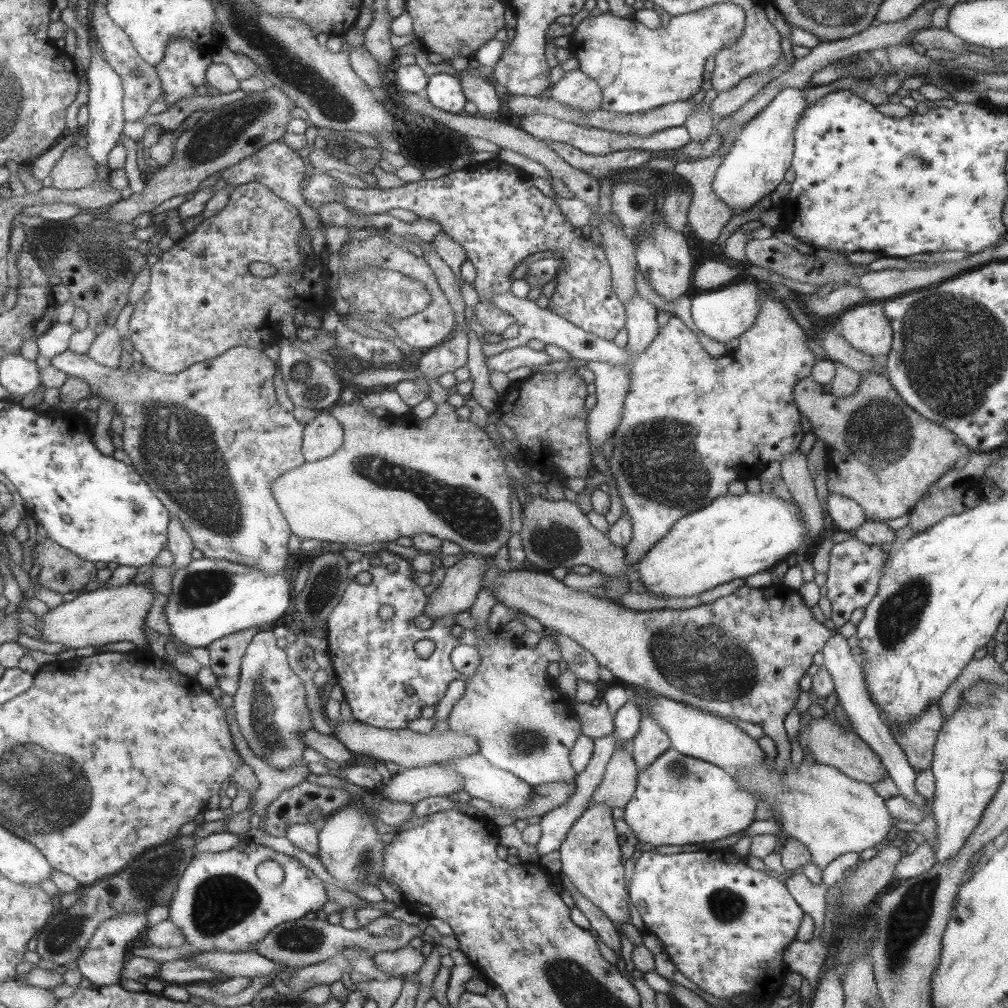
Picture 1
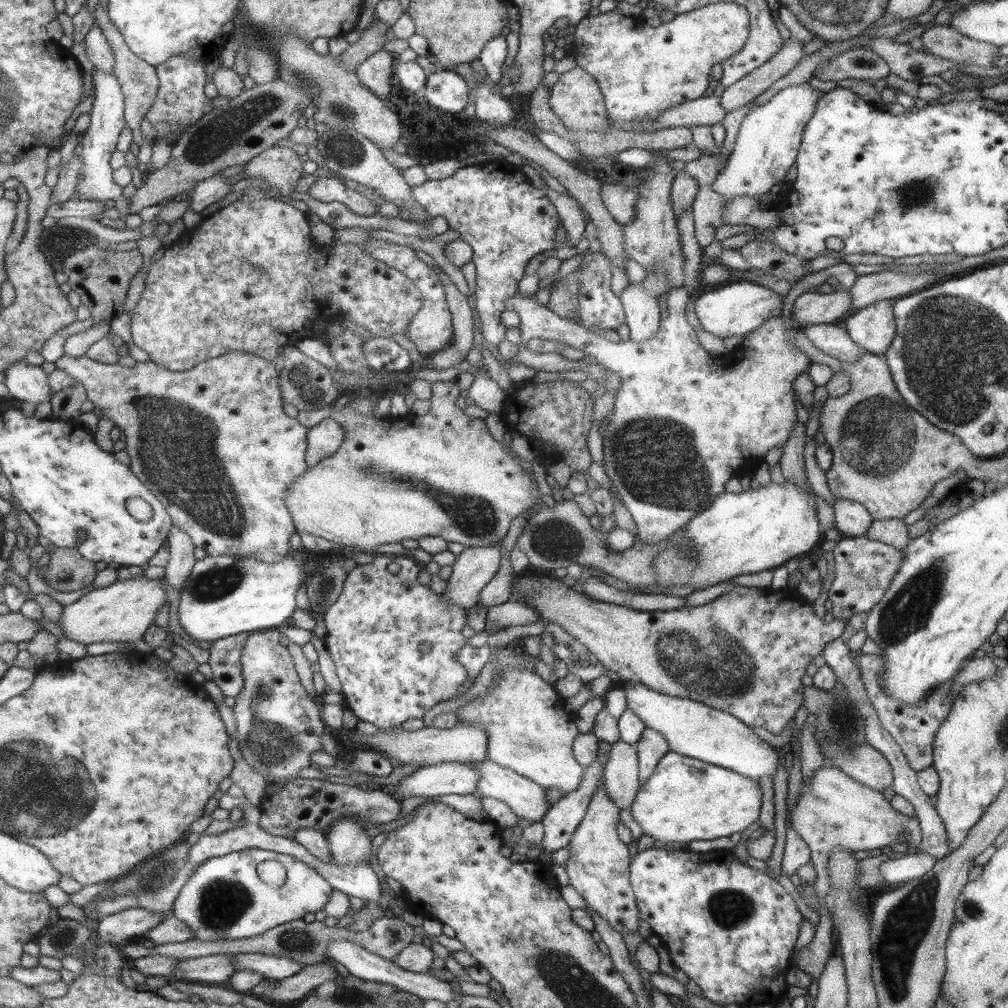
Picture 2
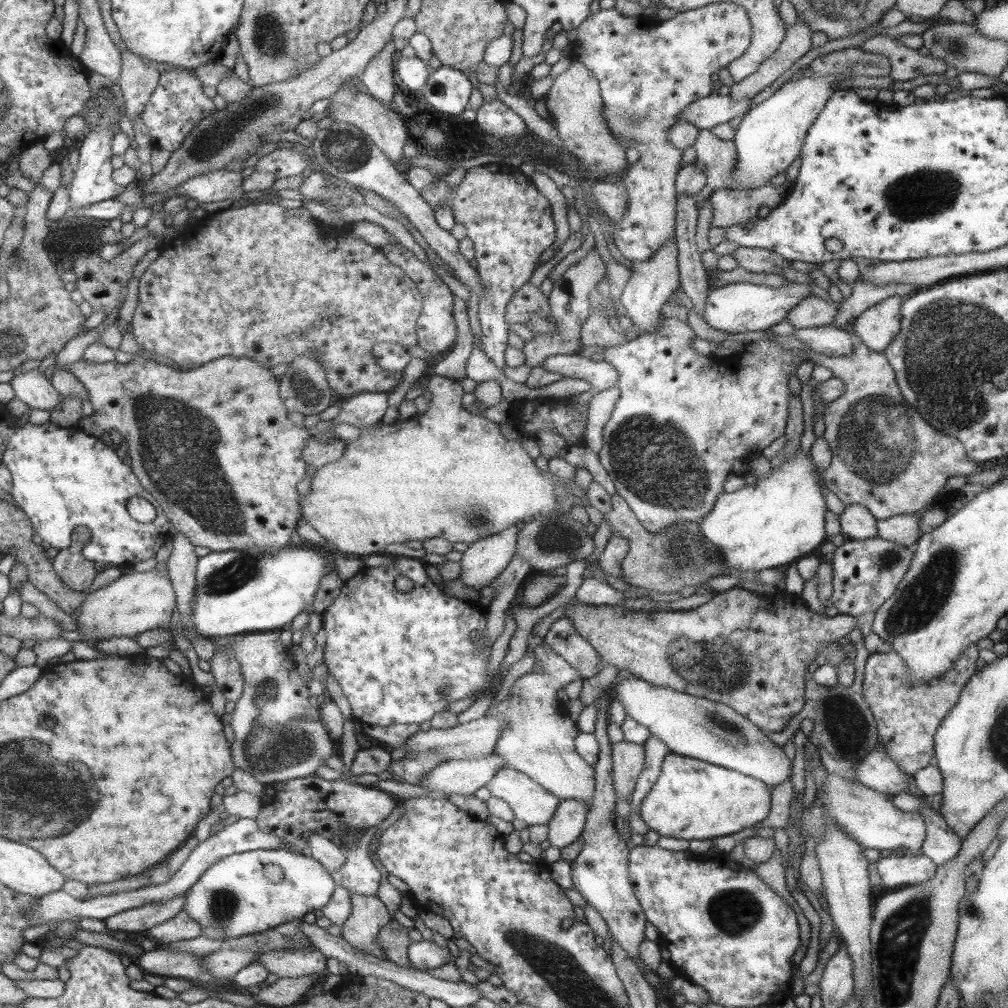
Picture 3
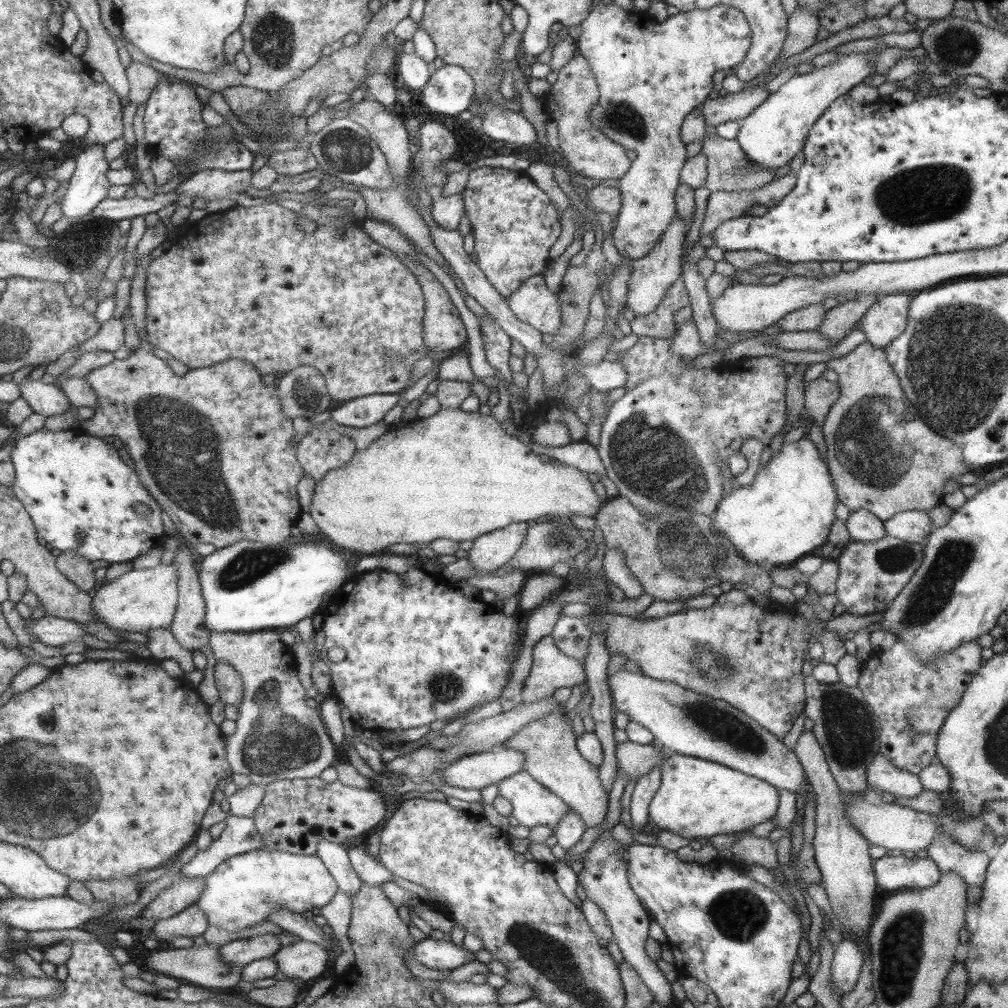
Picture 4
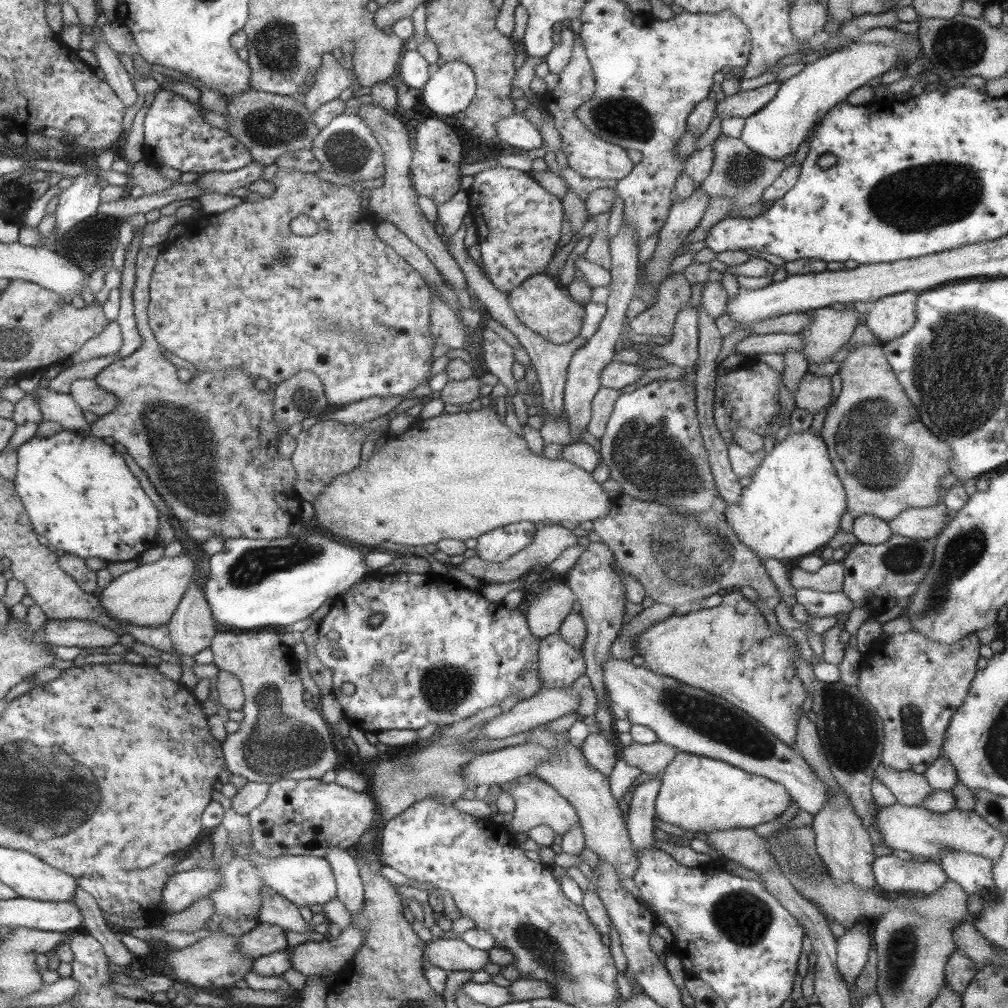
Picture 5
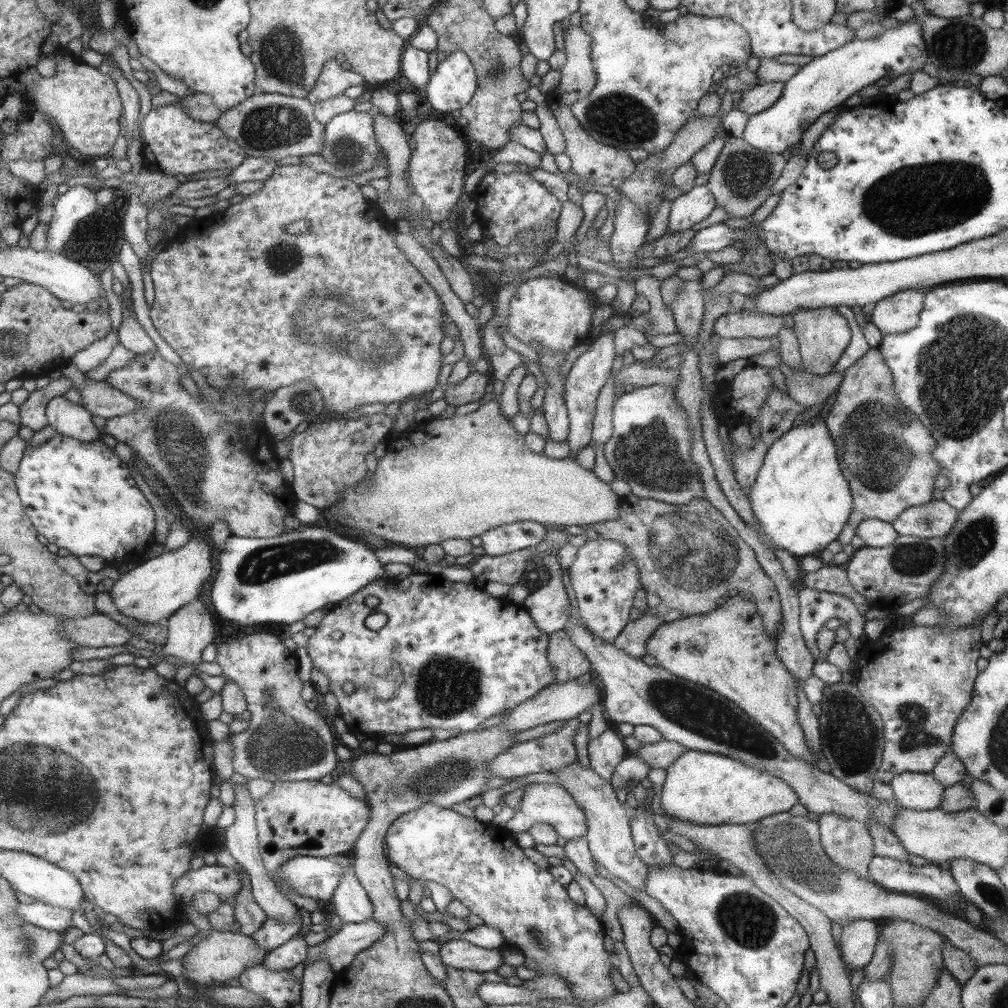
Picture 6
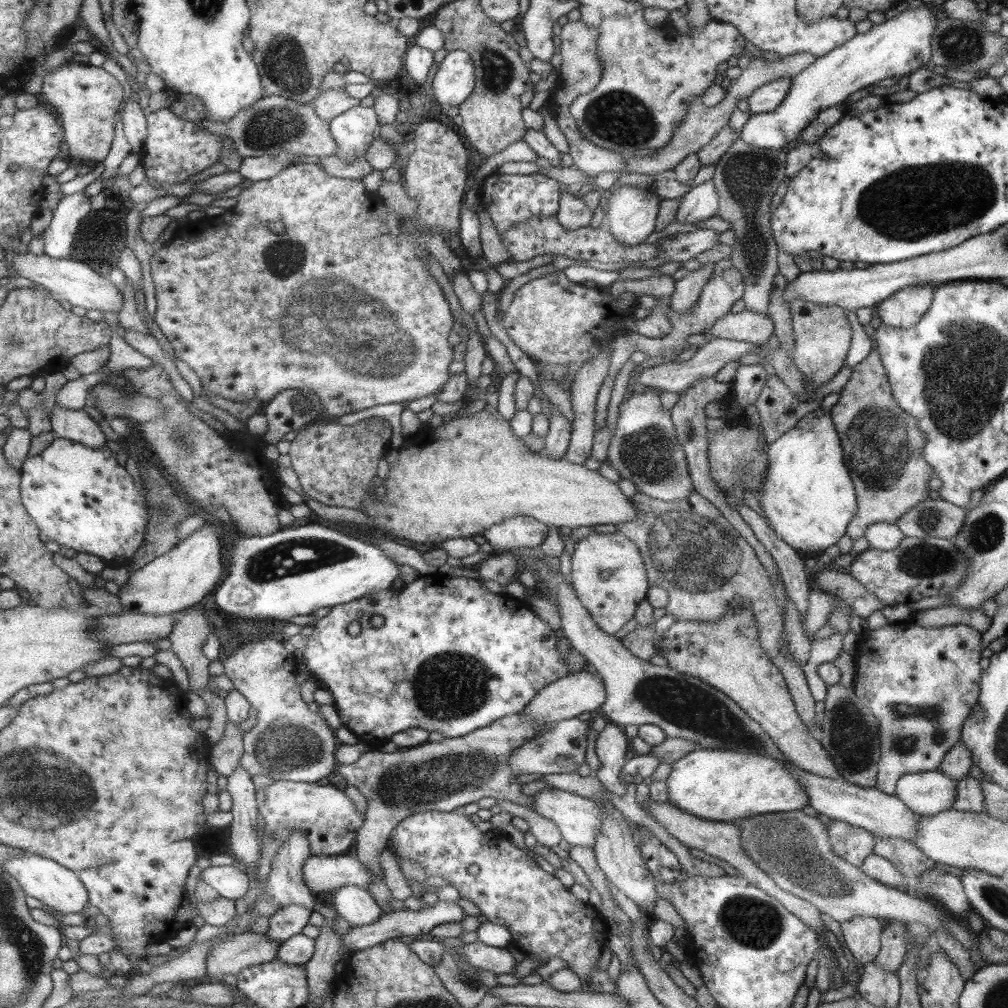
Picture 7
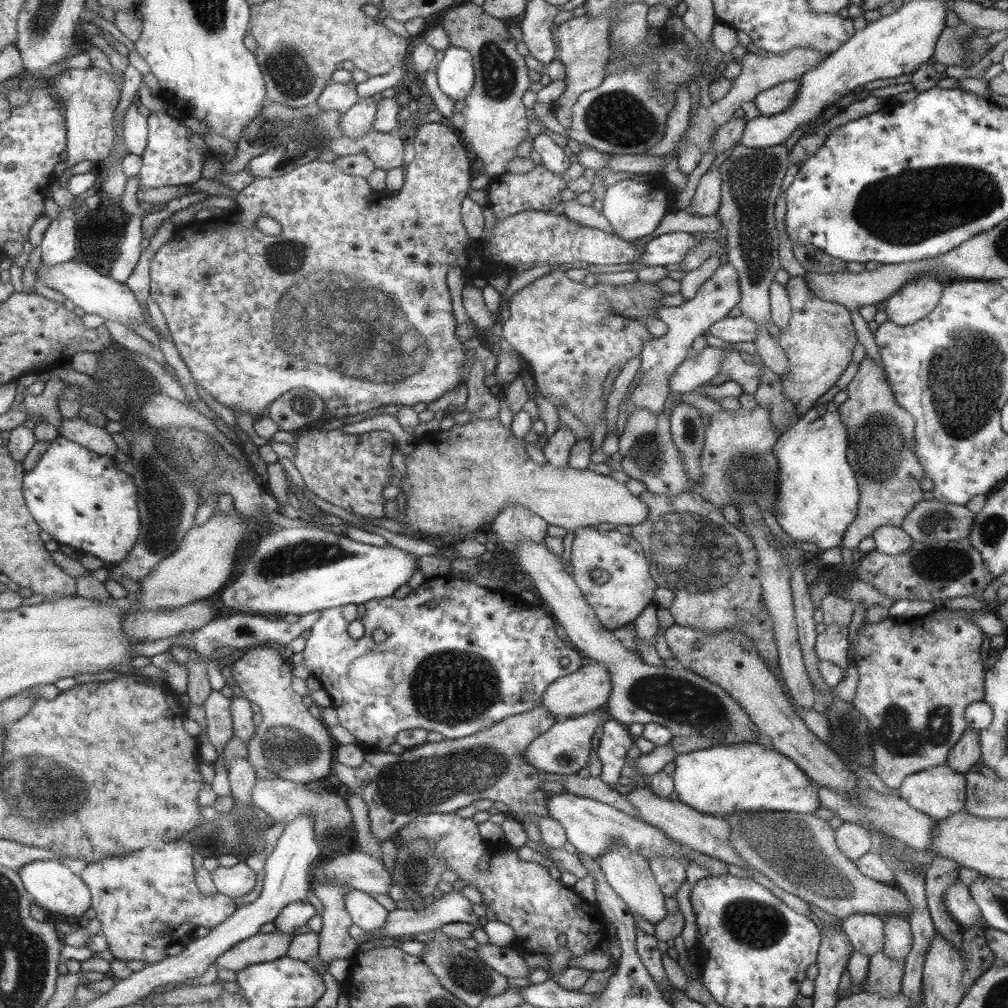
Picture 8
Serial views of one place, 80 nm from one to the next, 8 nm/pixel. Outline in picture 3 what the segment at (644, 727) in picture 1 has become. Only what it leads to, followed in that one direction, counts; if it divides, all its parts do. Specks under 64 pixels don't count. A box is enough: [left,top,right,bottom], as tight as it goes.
[629,733,669,811]

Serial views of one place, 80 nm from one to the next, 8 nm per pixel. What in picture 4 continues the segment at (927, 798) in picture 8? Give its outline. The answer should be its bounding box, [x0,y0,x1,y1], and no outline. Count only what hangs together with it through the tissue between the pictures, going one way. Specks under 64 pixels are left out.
[865,753,923,798]

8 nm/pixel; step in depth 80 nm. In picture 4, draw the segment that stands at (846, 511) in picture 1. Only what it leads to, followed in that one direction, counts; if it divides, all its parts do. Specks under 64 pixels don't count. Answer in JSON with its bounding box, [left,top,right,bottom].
[844,508,886,541]

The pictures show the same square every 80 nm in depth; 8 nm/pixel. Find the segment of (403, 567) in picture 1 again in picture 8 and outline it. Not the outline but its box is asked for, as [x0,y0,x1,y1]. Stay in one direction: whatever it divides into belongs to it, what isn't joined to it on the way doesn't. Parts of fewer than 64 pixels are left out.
[302,577,584,753]

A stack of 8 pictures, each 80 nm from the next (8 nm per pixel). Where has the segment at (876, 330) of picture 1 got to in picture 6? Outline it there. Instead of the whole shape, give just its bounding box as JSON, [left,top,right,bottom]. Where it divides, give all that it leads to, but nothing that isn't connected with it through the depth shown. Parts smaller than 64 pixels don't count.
[867,289,925,336]

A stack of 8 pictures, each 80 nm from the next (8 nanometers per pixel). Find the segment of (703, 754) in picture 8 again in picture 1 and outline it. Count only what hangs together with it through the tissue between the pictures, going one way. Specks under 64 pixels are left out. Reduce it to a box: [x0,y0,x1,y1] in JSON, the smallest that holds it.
[622,747,758,847]

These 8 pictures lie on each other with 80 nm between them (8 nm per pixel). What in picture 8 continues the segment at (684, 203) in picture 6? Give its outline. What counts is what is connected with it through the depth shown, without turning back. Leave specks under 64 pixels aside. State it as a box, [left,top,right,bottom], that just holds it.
[684,170,721,216]

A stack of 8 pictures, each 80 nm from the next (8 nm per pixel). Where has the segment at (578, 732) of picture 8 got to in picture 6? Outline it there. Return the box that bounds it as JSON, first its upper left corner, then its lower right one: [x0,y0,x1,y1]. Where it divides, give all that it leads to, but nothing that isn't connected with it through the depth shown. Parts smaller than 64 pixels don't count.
[488,718,579,779]

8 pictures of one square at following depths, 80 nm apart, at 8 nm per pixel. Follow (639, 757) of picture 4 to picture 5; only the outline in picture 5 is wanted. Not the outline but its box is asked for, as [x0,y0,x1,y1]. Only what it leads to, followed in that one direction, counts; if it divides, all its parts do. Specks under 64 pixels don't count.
[619,741,677,775]

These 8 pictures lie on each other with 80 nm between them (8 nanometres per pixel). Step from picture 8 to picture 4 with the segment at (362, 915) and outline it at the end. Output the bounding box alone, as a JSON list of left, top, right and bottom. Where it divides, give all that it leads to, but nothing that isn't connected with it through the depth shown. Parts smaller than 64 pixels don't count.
[314,840,362,900]

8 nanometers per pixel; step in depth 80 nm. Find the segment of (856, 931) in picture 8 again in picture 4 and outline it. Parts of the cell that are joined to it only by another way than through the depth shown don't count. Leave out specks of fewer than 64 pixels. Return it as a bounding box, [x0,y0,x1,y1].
[830,938,863,994]

